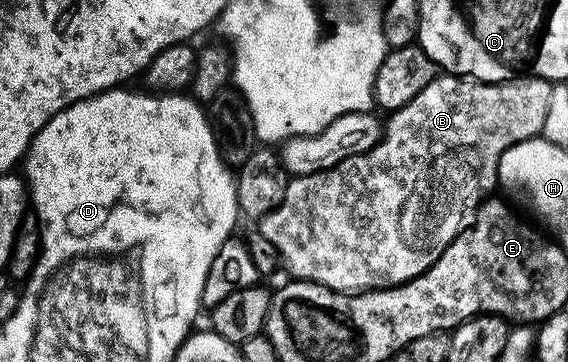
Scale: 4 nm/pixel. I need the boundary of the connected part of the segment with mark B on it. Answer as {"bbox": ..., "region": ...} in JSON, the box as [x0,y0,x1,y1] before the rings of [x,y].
{"bbox":[260,74,552,293],"region":[[[439,74],[408,105],[399,107],[397,111],[389,112],[385,120],[381,139],[365,155],[352,156],[336,167],[327,171],[313,172],[311,175],[300,175],[291,178],[286,185],[284,201],[277,210],[261,220],[260,232],[279,251],[284,267],[291,271],[293,278],[307,283],[319,283],[332,291],[343,293],[369,293],[384,287],[400,287],[410,283],[430,270],[438,259],[452,245],[452,241],[461,231],[466,230],[474,222],[478,208],[486,202],[495,190],[498,182],[498,158],[512,145],[525,139],[532,139],[542,135],[544,117],[548,117],[548,105],[552,87],[545,79],[532,78],[530,81],[512,81],[511,83],[480,83],[473,79],[463,79],[458,75]]]}

